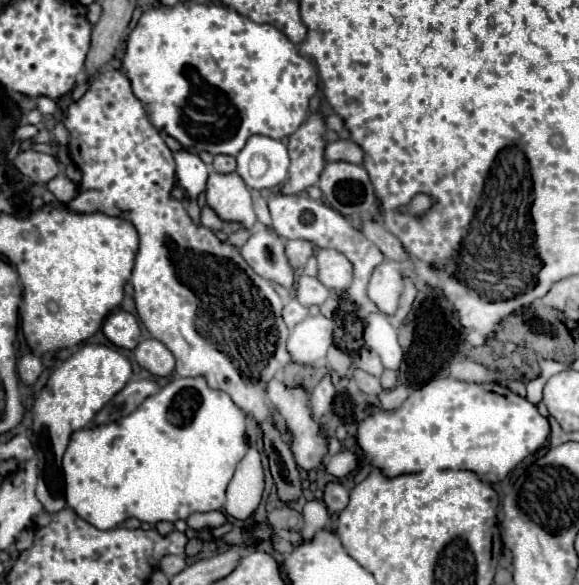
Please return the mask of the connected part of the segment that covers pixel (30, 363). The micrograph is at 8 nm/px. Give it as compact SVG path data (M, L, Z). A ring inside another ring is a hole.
M35 353L23 355L21 361L17 363L19 379L21 379L25 385L33 385L33 383L39 379L41 371L43 371L43 363L41 363L41 357L37 357Z

